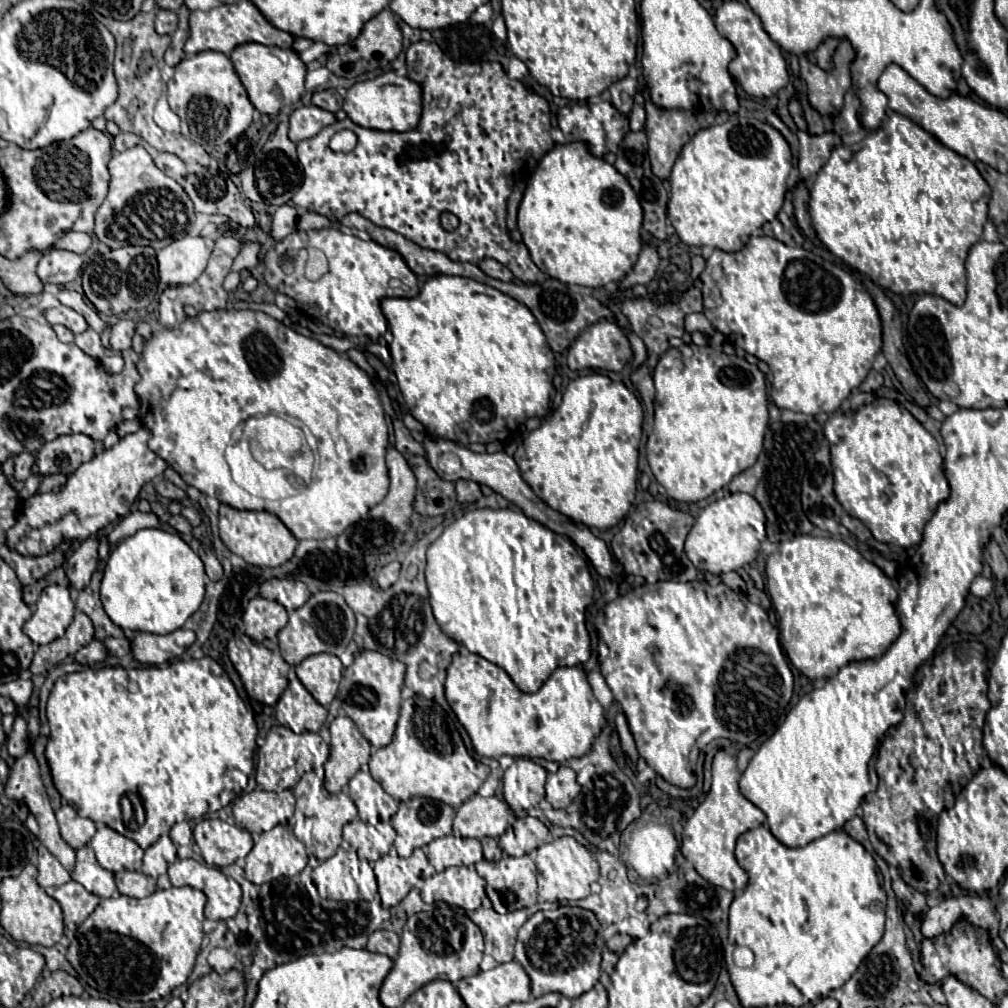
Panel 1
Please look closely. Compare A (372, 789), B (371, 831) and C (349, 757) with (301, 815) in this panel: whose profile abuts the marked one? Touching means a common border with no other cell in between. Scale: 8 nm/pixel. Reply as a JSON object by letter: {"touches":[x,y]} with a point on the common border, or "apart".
{"A":{"touches":[352,801]},"B":{"touches":[340,836]},"C":{"touches":[328,790]}}

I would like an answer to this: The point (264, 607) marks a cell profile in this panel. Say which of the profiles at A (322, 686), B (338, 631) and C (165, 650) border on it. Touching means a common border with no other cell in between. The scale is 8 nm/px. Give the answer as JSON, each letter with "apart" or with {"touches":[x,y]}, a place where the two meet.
{"A":"apart","B":{"touches":[282,627]},"C":"apart"}

